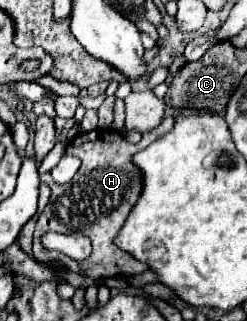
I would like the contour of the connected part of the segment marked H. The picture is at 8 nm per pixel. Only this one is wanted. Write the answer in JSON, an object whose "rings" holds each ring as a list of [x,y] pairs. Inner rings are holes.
{"rings":[[[164,117],[162,123],[150,131],[142,133],[140,143],[132,145],[128,143],[120,133],[116,131],[90,131],[90,133],[80,133],[76,135],[68,147],[68,155],[76,155],[82,161],[82,167],[78,173],[72,177],[72,181],[58,185],[52,181],[50,175],[42,175],[42,183],[46,183],[52,189],[50,201],[44,207],[44,211],[38,215],[36,221],[36,231],[34,231],[34,257],[40,261],[50,261],[50,259],[60,259],[66,263],[66,267],[78,275],[86,275],[92,279],[102,279],[102,277],[114,277],[114,275],[138,275],[146,271],[148,267],[140,263],[138,259],[130,257],[122,249],[114,245],[114,237],[124,225],[124,219],[128,217],[132,205],[140,197],[142,191],[142,173],[132,165],[132,155],[146,149],[152,141],[168,133],[174,125],[174,117]],[[46,231],[58,231],[58,233],[82,233],[92,241],[92,255],[86,261],[74,261],[70,257],[56,255],[56,251],[48,251],[40,243],[40,235]]]}

